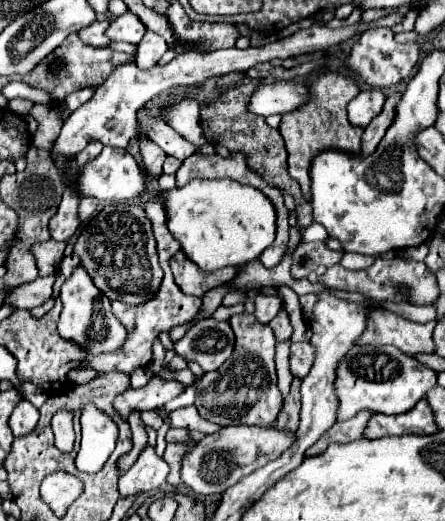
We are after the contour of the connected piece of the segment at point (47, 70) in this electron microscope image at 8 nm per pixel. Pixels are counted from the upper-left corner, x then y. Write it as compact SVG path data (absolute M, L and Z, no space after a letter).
M68 34L68 38L48 58L44 58L30 74L26 74L22 78L18 76L18 80L26 82L34 88L46 90L54 102L60 102L74 90L80 90L80 88L86 88L86 86L92 86L92 84L100 84L102 80L108 78L108 74L120 62L128 62L130 58L132 58L130 54L114 52L110 48L92 48L92 46L80 42L78 34Z

